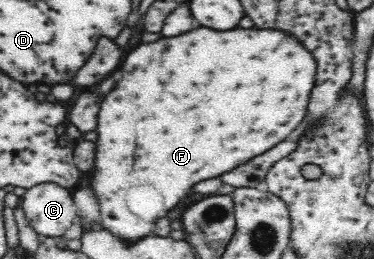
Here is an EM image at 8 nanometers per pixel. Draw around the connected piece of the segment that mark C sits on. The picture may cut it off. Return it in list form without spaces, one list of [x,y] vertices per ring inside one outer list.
[[[54,183],[37,184],[26,189],[19,206],[30,226],[47,237],[61,237],[78,216],[72,191]]]

